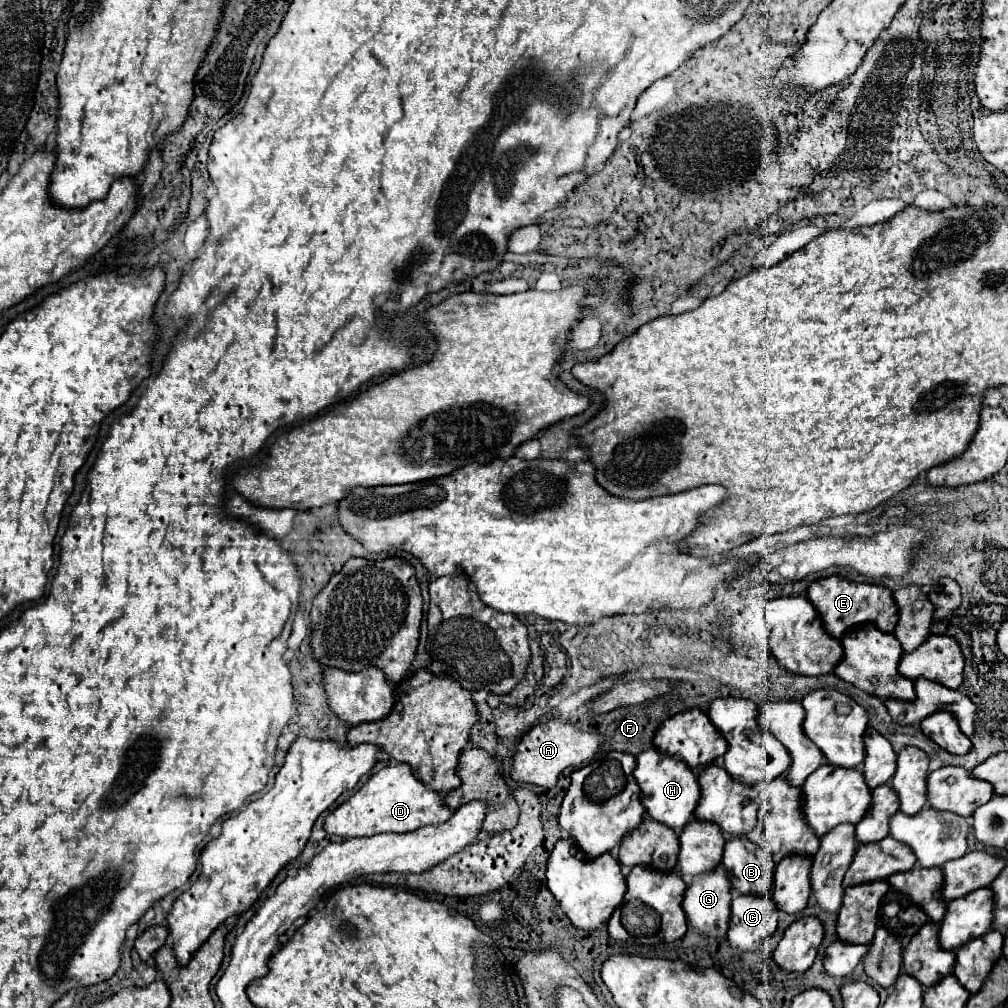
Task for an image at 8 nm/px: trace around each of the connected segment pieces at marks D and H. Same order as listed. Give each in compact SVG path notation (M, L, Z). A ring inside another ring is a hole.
M399 762L381 768L347 802L333 810L325 818L325 830L343 838L373 836L381 832L413 832L427 824L443 824L453 816L453 812L455 810L445 804L445 794L429 790L423 782L419 782L419 778L413 776L407 764Z
M655 748L637 756L637 768L633 770L633 776L641 788L641 804L647 814L655 822L661 822L681 834L681 830L693 820L693 812L699 802L697 776L687 766L683 766L681 760L677 762L677 758L661 754Z

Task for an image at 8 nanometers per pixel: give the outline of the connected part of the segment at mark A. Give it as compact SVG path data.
M551 718L543 724L533 726L533 730L529 730L515 752L513 758L513 770L511 776L517 782L525 782L525 784L537 784L543 788L553 788L557 784L559 774L567 768L567 766L579 766L587 760L591 760L597 752L599 746L605 742L605 736L599 732L587 732L581 730L577 724L573 724L571 720L559 720L559 718Z

